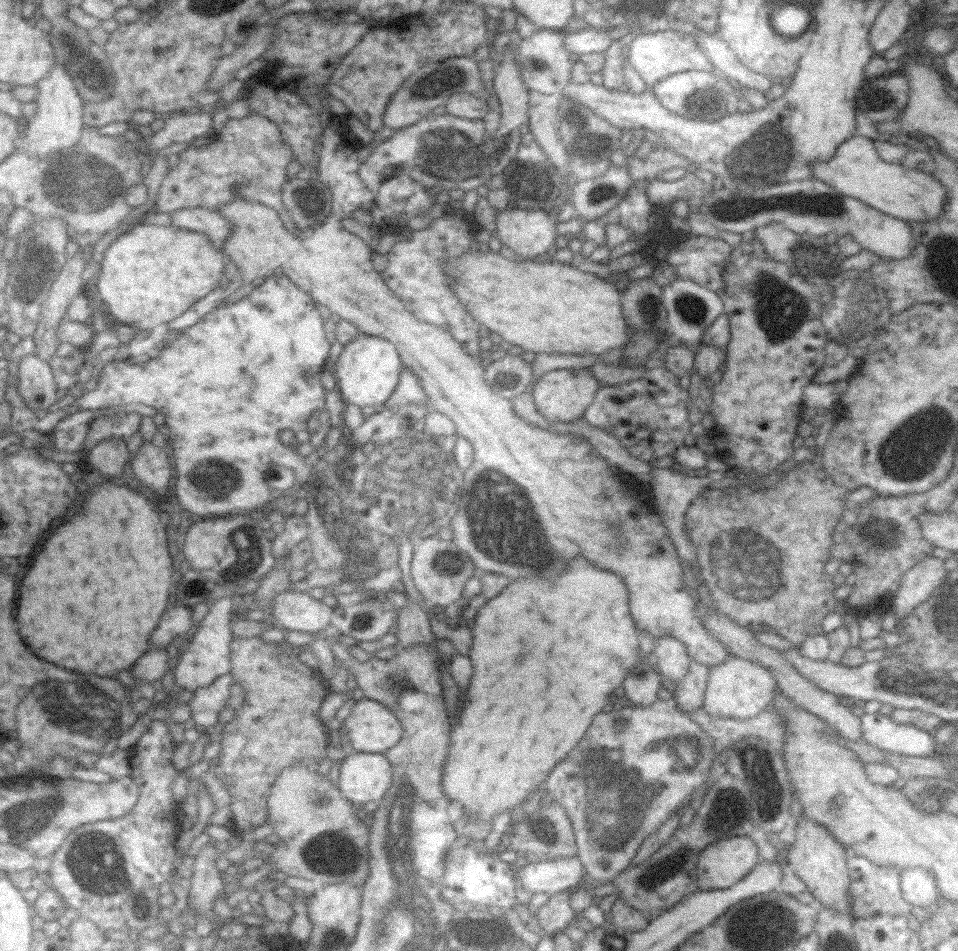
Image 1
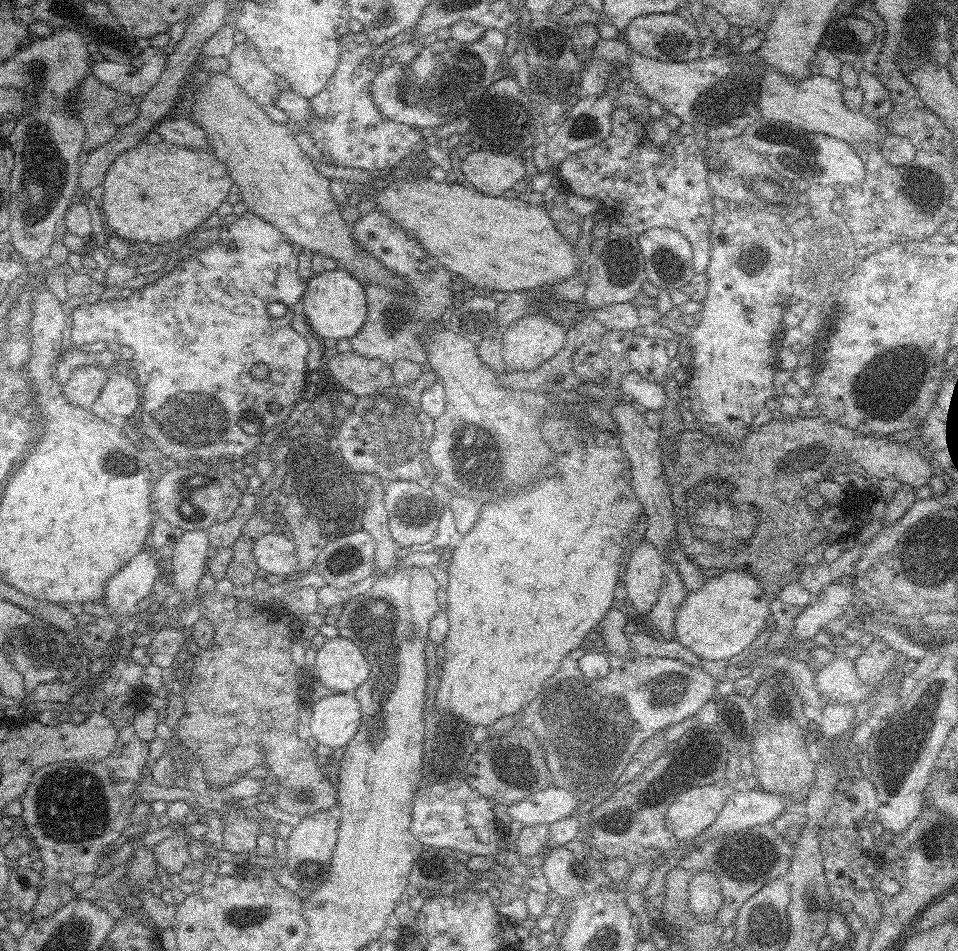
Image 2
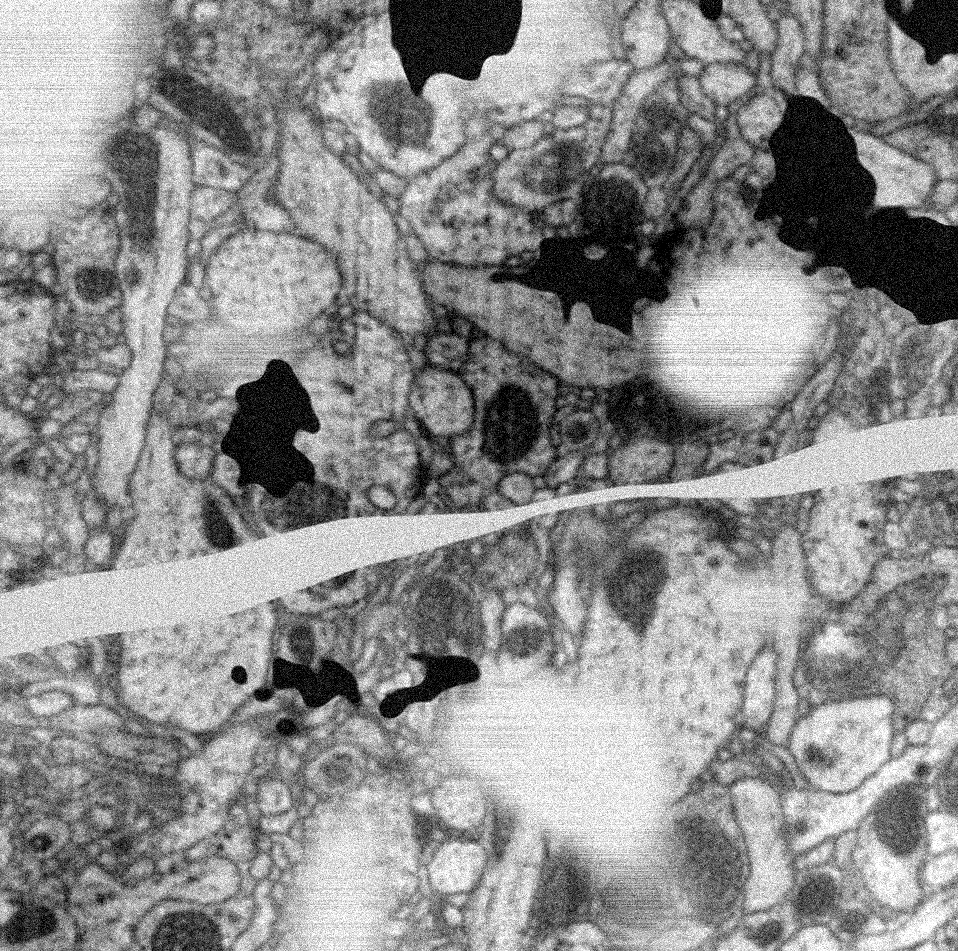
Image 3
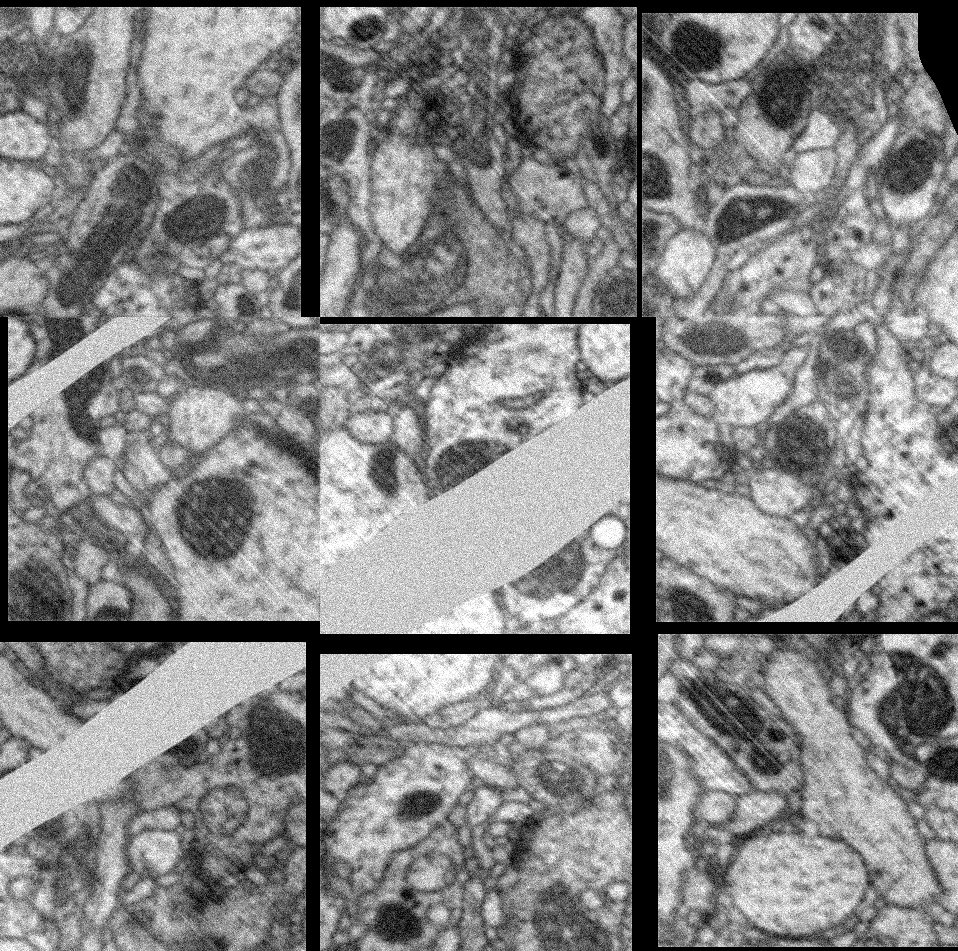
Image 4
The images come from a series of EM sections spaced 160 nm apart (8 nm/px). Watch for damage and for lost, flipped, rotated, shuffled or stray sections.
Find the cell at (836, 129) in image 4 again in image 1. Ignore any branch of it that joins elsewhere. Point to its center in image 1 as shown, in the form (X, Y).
(906, 741)

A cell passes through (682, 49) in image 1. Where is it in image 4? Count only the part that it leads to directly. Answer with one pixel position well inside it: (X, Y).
(911, 326)

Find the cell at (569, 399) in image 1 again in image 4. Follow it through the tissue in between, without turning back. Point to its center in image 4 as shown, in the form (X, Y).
(199, 416)

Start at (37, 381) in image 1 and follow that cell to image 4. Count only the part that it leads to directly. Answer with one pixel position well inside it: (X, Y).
(413, 667)

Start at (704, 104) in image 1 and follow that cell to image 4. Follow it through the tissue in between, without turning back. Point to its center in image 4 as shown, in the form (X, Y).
(949, 361)

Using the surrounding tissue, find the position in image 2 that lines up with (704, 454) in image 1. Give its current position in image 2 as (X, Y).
(676, 394)

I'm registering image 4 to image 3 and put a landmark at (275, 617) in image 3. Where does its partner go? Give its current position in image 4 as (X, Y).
(500, 613)

